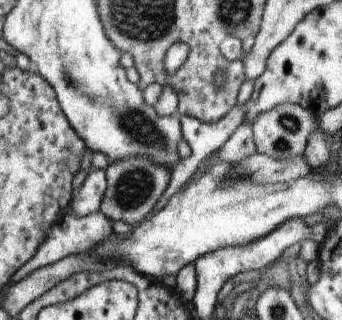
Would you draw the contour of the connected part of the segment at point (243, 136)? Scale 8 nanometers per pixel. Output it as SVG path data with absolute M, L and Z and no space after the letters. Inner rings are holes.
M241 123L214 153L214 158L234 165L255 153L251 125Z

